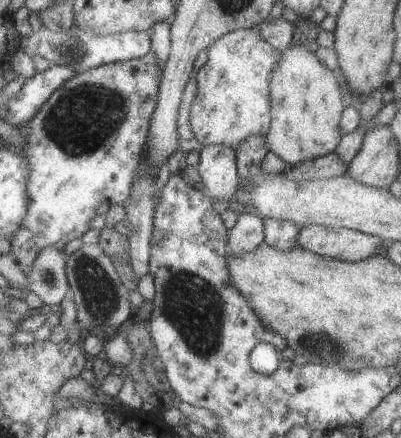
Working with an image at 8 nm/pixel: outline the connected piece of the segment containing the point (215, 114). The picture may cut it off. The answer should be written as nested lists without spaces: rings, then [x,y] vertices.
[[[254,26],[237,30],[222,37],[210,50],[209,62],[199,71],[197,81],[199,92],[193,103],[191,126],[196,140],[204,147],[225,144],[237,147],[249,136],[261,134],[266,137],[270,131],[271,104],[270,81],[273,70],[281,61],[280,50],[270,46]]]

